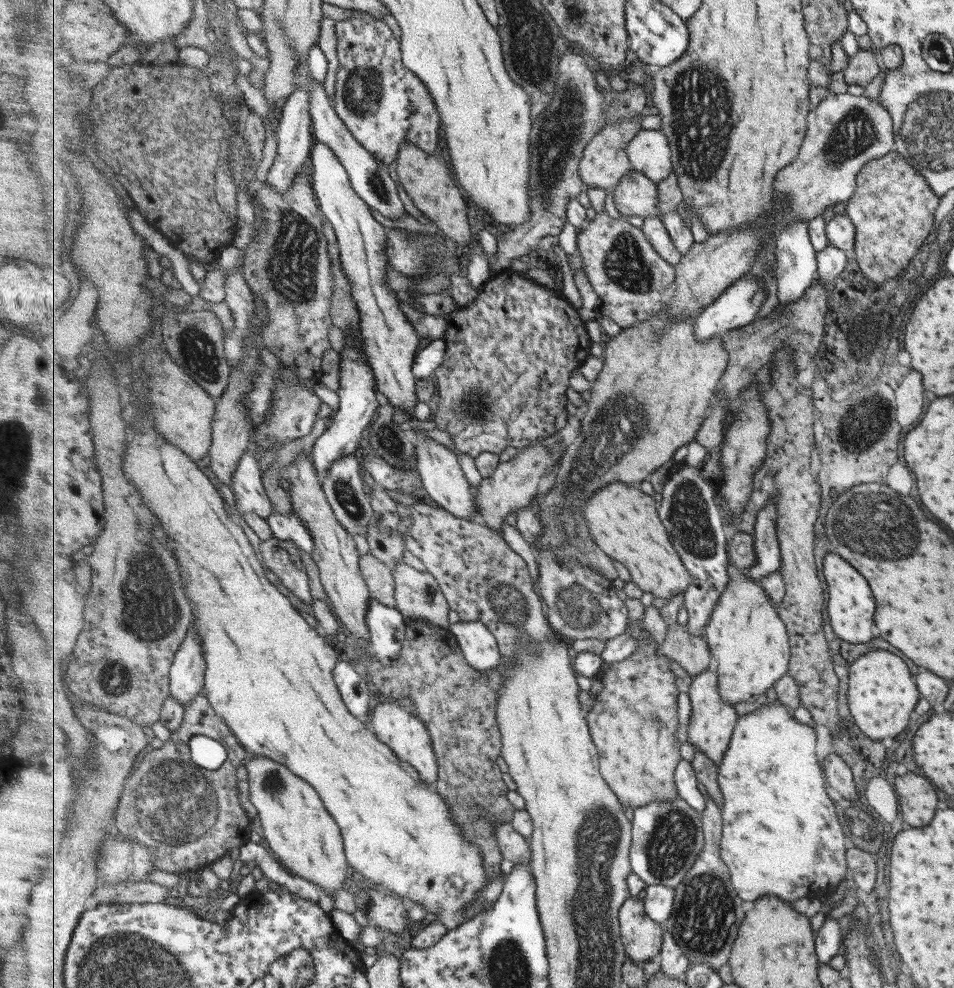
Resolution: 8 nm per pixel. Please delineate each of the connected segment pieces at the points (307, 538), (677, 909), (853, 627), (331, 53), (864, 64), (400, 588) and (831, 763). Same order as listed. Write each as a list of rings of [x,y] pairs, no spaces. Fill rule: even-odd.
[[[291,511],[289,515],[279,515],[274,512],[268,518],[268,521],[275,537],[293,541],[307,553],[311,555],[314,553],[315,541],[313,535],[298,517],[298,514],[294,514],[294,511]]]
[[[707,798],[702,821],[706,836],[705,848],[689,869],[684,882],[676,886],[674,909],[663,925],[666,932],[673,932],[677,943],[688,954],[691,964],[709,963],[718,969],[729,962],[748,906],[745,906],[747,902],[739,898],[740,894],[732,882],[730,866],[722,858],[723,811],[713,798]]]
[[[829,552],[823,557],[821,570],[828,590],[827,615],[835,636],[849,644],[869,642],[873,638],[871,628],[873,628],[875,602],[873,602],[867,582],[863,580],[863,576],[857,570],[853,570],[845,560],[841,560],[834,553]]]
[[[325,17],[322,20],[322,33],[319,42],[322,51],[328,58],[329,70],[324,85],[330,94],[331,100],[334,100],[336,95],[337,77],[340,69],[336,23],[337,22],[333,20],[333,18]]]
[[[858,49],[848,57],[847,67],[842,70],[843,80],[848,84],[864,87],[871,82],[882,66],[880,60],[869,49]]]
[[[402,560],[393,569],[393,576],[396,580],[396,607],[403,613],[404,618],[423,619],[432,625],[450,629],[452,624],[449,622],[449,612],[451,612],[452,608],[440,582],[437,582],[438,578],[435,578],[435,575],[427,570],[415,570]]]
[[[830,752],[823,758],[821,764],[823,764],[827,784],[837,790],[843,799],[855,801],[857,794],[855,794],[855,788],[853,788],[851,771],[847,768],[845,761],[837,753]]]

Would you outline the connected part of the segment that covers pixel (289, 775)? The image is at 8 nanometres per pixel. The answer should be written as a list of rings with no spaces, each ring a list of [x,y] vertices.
[[[253,755],[244,768],[248,773],[247,781],[250,784],[251,801],[258,808],[264,838],[284,866],[289,868],[292,874],[322,886],[330,895],[337,892],[339,888],[347,888],[346,880],[351,866],[346,855],[342,830],[338,822],[331,816],[330,811],[326,809],[321,795],[314,786],[295,774],[287,765],[275,762],[275,759],[269,758],[267,755],[262,757]]]

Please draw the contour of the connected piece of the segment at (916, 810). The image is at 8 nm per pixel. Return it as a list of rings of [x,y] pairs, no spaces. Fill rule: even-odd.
[[[915,774],[897,776],[895,792],[903,822],[915,828],[921,828],[931,822],[937,804],[937,794],[925,778]]]

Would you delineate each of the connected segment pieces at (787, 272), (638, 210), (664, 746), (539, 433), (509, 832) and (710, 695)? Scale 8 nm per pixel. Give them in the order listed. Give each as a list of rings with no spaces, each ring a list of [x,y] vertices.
[[[796,220],[776,238],[777,297],[781,307],[799,300],[814,282],[816,276],[815,251],[812,249],[809,220]]]
[[[630,171],[612,188],[615,206],[622,216],[659,217],[659,188],[641,172]]]
[[[629,621],[627,634],[631,637],[640,640],[639,650],[635,651],[635,654],[631,655],[621,663],[612,664],[608,670],[606,670],[600,679],[604,684],[603,690],[597,694],[594,698],[593,707],[587,715],[587,722],[589,722],[591,736],[594,738],[595,744],[598,746],[598,751],[600,754],[600,766],[603,768],[602,775],[606,781],[611,785],[611,790],[617,794],[619,802],[621,802],[623,807],[630,807],[635,810],[637,807],[647,806],[647,804],[653,804],[653,802],[675,802],[677,798],[678,786],[676,785],[676,770],[678,769],[678,764],[682,761],[681,759],[681,742],[679,740],[679,690],[677,690],[677,676],[673,674],[671,666],[669,666],[669,657],[667,655],[657,654],[657,650],[661,645],[653,641],[653,636],[651,632],[648,632],[643,628],[642,621]]]
[[[505,270],[481,287],[473,304],[459,306],[448,320],[448,347],[443,364],[434,372],[439,400],[433,421],[437,429],[451,435],[459,456],[467,454],[476,460],[483,453],[499,455],[509,446],[521,450],[553,436],[567,416],[570,378],[591,356],[591,336],[573,304],[559,291]]]
[[[507,821],[499,823],[494,833],[508,867],[531,862],[532,850],[529,838],[517,832],[512,823]]]
[[[707,670],[690,680],[690,683],[689,694],[693,705],[693,715],[689,723],[688,741],[693,744],[695,751],[703,751],[717,764],[721,764],[727,750],[730,749],[730,742],[738,725],[737,710],[735,710],[735,705],[721,698],[717,670]]]

